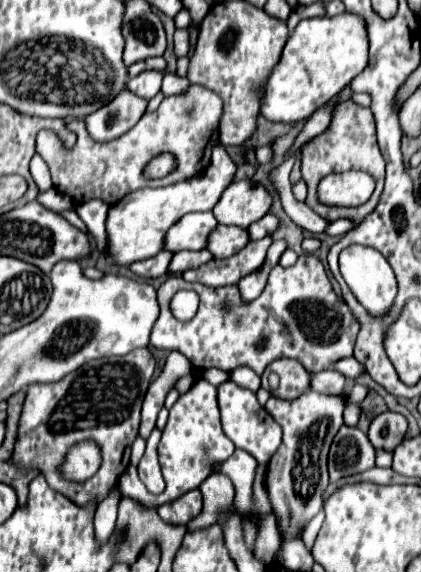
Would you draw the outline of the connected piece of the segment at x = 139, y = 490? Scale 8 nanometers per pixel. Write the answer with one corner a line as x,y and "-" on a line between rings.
198,378
186,394
180,394
176,404
170,408
168,422
162,431
158,446
159,462
166,490
164,494
150,494
142,482
138,482
137,467
129,465
126,474
120,478
120,494
122,498
136,500
142,508
158,508
164,502
172,502
182,494
198,488
204,478
216,472
216,464
228,460
234,452
234,444
224,436
220,426
220,412
216,400
216,386
208,384
204,378

